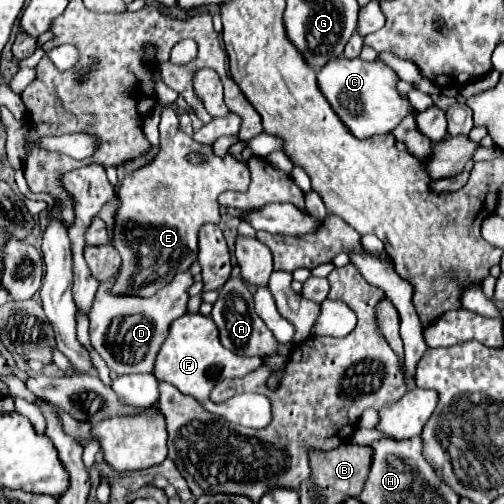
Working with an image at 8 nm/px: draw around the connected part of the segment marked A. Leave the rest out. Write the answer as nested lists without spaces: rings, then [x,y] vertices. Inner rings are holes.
[[[230,276],[228,282],[218,290],[218,300],[212,306],[212,320],[216,322],[220,330],[220,342],[224,348],[230,348],[236,354],[242,356],[266,356],[266,354],[280,354],[288,356],[290,354],[290,344],[282,346],[274,340],[262,318],[254,312],[254,302],[252,302],[252,290],[250,286],[240,278],[240,276]]]

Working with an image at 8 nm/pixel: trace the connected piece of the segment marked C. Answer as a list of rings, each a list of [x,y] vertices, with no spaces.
[[[336,58],[328,62],[318,72],[318,86],[340,120],[348,126],[348,130],[364,140],[374,134],[386,134],[400,124],[402,118],[416,114],[414,106],[408,98],[400,96],[396,90],[398,74],[382,60],[366,62],[362,58]]]

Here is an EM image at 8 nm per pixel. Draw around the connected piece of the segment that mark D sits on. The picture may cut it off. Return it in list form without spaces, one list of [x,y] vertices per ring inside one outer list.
[[[180,272],[174,276],[174,280],[164,286],[158,294],[150,296],[150,298],[136,298],[136,296],[110,296],[108,288],[112,286],[112,280],[100,284],[98,292],[96,292],[96,300],[94,306],[90,310],[90,338],[92,338],[92,346],[96,348],[96,352],[104,358],[104,362],[116,370],[118,374],[144,374],[144,372],[152,372],[154,370],[154,360],[156,354],[162,346],[162,342],[166,340],[170,322],[176,320],[178,316],[186,314],[186,304],[188,304],[188,290],[194,284],[192,274],[190,272]]]

